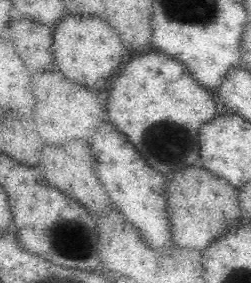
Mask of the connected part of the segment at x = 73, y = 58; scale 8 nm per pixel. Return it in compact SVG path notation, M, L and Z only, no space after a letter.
M65 16L53 29L53 49L56 70L77 85L86 86L106 94L112 80L122 71L127 58L123 58L123 42L111 26L97 16Z

